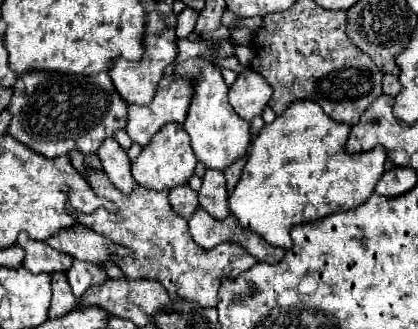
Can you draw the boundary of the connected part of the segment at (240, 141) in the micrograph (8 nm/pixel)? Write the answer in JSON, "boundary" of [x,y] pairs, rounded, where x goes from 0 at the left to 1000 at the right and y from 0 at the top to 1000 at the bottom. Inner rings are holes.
{"boundary":[[[483,170],[455,176],[445,188],[431,188],[416,201],[416,231],[440,231],[459,243],[464,286],[450,322],[445,365],[435,389],[450,401],[459,426],[464,468],[478,492],[488,492],[498,511],[536,517],[560,486],[569,486],[598,438],[598,371],[579,365],[569,347],[555,340],[555,322],[545,316],[545,261],[526,225],[526,207],[507,188],[493,188]]]}

